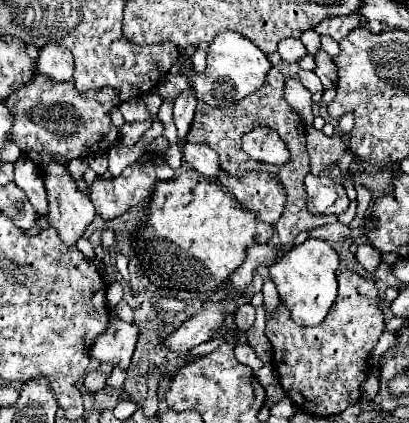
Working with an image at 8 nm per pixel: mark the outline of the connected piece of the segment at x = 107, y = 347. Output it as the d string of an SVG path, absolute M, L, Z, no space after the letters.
M109 309L109 325L95 339L91 347L91 355L99 361L111 361L127 369L131 365L131 355L137 343L139 327L135 323L125 323L117 317L115 309Z

